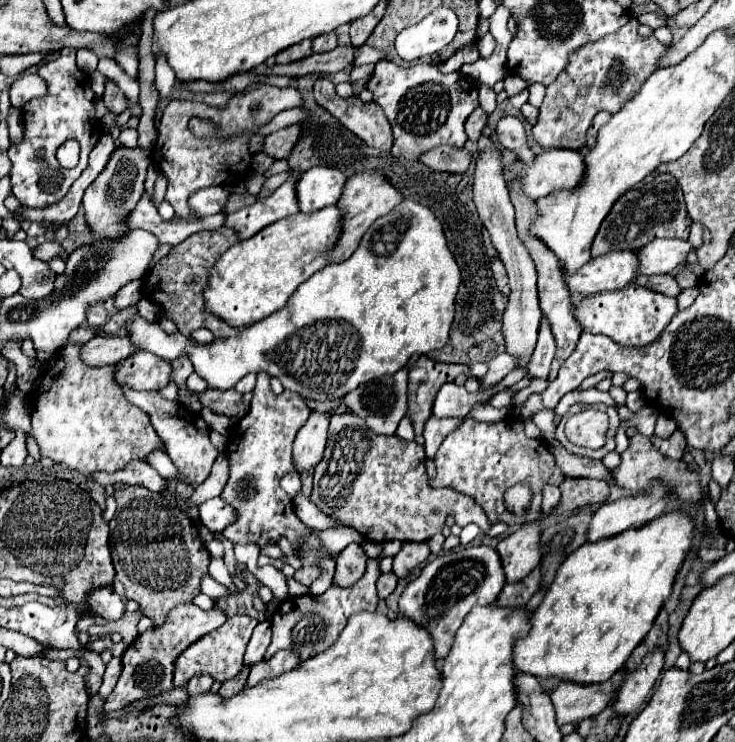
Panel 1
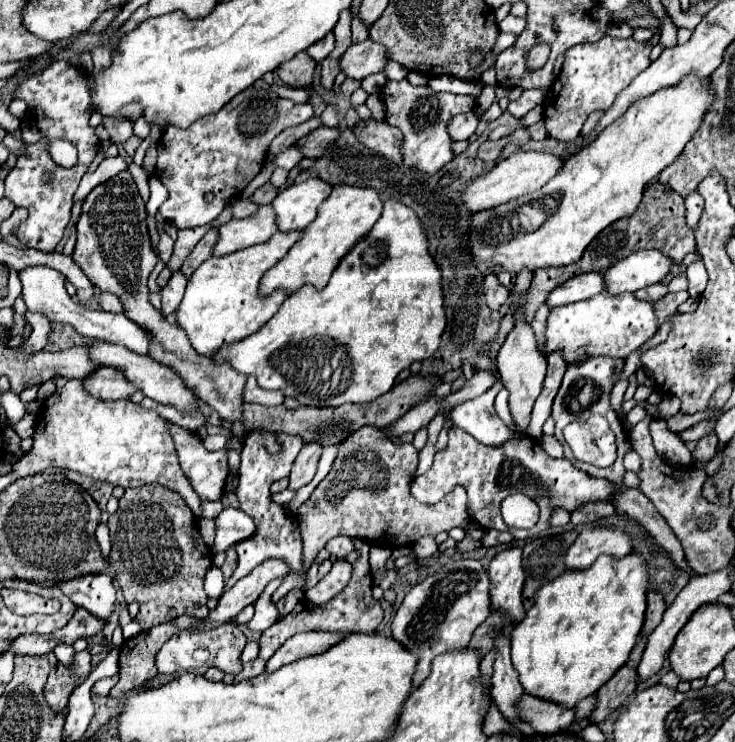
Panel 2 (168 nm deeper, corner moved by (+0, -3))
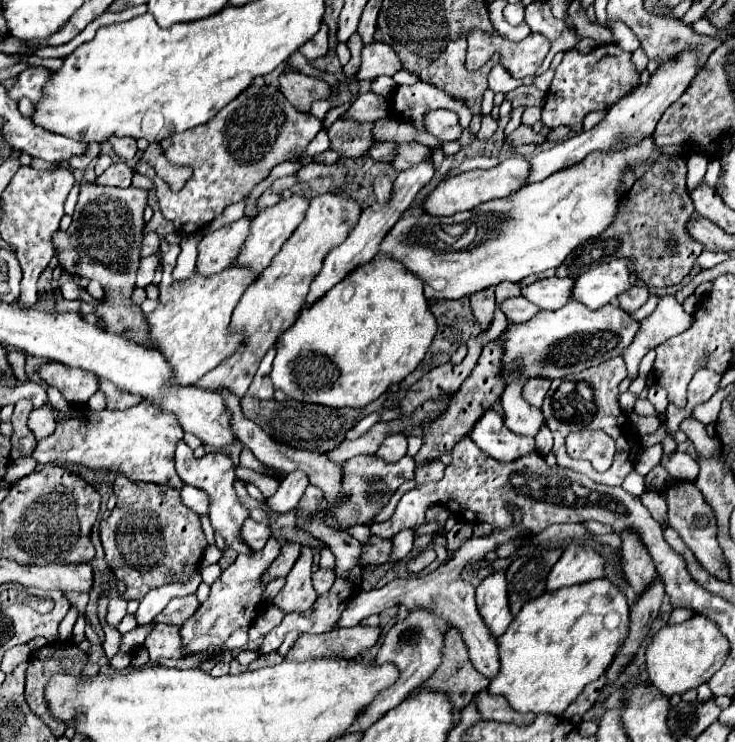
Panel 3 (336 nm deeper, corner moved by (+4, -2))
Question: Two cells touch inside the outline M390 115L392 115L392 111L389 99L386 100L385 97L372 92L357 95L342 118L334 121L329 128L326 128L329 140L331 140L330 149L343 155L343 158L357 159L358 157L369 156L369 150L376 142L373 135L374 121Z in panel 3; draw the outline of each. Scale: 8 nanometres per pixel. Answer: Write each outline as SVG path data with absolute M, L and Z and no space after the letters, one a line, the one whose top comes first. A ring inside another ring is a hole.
M368 92L354 97L349 109L342 115L344 119L354 119L360 122L374 122L392 115L389 99Z
M340 118L326 128L331 148L343 158L357 159L369 156L369 150L376 142L373 135L374 122L360 122Z

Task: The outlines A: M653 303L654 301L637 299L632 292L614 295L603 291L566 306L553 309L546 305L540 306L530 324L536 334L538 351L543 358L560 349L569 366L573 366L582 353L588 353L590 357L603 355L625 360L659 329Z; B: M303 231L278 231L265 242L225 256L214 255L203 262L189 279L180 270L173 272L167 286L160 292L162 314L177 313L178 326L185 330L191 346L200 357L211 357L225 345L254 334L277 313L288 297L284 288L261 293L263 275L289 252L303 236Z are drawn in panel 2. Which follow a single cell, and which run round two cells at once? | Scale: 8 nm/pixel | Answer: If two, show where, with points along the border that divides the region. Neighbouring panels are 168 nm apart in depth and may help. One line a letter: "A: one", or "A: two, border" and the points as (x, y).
A: two, border (550, 309), (544, 344), (544, 348), (548, 352)
B: two, border (188, 279), (183, 295), (176, 311)

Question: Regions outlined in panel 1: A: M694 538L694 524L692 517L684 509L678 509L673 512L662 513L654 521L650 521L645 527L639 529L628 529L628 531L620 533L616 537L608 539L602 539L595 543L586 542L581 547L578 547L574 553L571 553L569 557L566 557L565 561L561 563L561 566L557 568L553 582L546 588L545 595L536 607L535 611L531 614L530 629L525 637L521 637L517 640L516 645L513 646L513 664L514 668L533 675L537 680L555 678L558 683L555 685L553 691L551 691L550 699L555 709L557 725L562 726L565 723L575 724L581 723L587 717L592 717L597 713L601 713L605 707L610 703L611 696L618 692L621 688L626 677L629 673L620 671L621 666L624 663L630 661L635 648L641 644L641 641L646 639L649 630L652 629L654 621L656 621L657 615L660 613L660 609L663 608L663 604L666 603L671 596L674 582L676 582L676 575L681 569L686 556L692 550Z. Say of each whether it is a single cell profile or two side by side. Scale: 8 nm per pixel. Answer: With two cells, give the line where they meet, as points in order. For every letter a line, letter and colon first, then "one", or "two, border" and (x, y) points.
A: two, border (619, 671), (605, 680), (590, 684), (567, 680), (558, 682)

